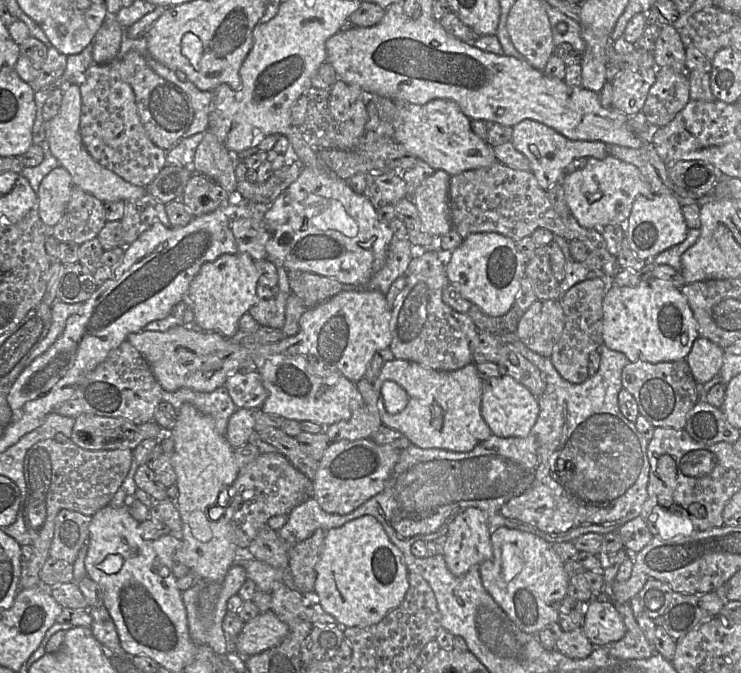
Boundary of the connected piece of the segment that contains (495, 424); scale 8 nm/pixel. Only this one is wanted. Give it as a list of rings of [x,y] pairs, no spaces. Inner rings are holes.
[[[506,374],[484,380],[481,414],[492,434],[499,437],[526,437],[539,415],[538,398]]]

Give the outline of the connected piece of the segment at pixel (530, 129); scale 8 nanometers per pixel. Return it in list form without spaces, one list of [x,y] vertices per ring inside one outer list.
[[[525,119],[512,127],[511,143],[530,162],[530,171],[536,177],[540,187],[546,191],[558,182],[562,182],[568,164],[581,157],[604,159],[609,155],[608,146],[601,141],[572,140],[566,138],[551,127]]]

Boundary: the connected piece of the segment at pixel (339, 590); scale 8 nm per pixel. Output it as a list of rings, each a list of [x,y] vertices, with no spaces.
[[[363,515],[326,531],[316,573],[316,601],[309,602],[318,602],[342,628],[369,627],[379,623],[401,604],[409,588],[409,570],[402,552],[372,515]]]

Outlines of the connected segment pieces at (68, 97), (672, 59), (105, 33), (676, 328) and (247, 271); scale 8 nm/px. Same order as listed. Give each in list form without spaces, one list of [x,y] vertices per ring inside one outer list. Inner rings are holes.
[[[80,85],[69,86],[63,94],[60,111],[50,122],[45,123],[47,140],[52,155],[60,167],[68,171],[74,186],[96,197],[103,203],[115,201],[136,201],[147,195],[146,187],[134,186],[121,177],[97,163],[86,150],[80,133],[81,118]]]
[[[660,25],[660,33],[652,53],[657,67],[668,67],[678,73],[687,73],[685,45],[673,25]]]
[[[107,13],[93,40],[95,65],[107,65],[118,58],[123,33],[124,28],[117,22],[116,14]]]
[[[658,278],[633,287],[617,286],[612,281],[603,300],[603,343],[625,354],[630,363],[686,360],[698,337],[698,323],[680,289]]]
[[[247,253],[224,254],[214,261],[203,263],[188,291],[196,327],[226,338],[236,334],[239,319],[258,301],[258,278],[254,260]]]

